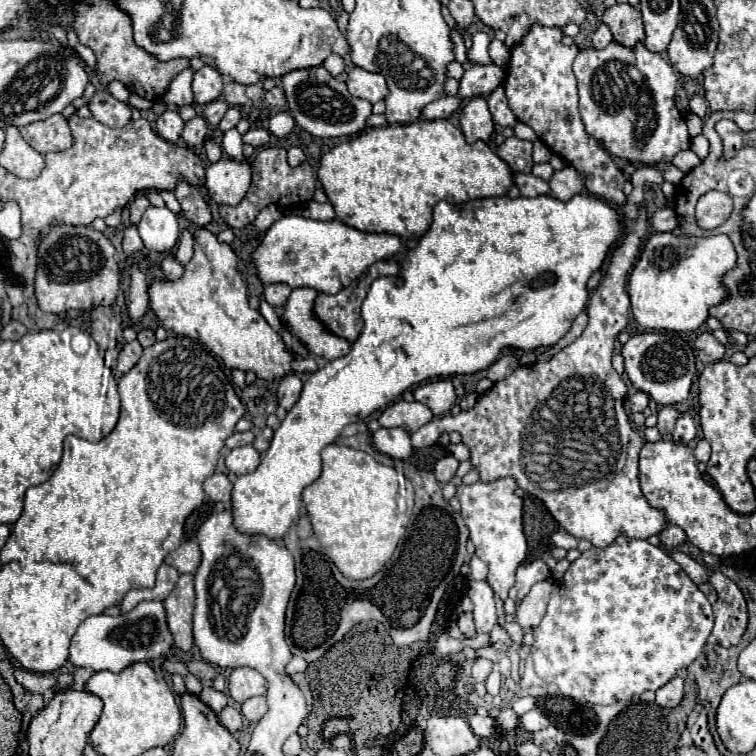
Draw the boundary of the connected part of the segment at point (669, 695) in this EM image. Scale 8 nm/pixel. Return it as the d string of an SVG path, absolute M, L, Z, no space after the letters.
M675 676L663 688L657 690L657 704L663 708L675 708L683 700L683 678Z

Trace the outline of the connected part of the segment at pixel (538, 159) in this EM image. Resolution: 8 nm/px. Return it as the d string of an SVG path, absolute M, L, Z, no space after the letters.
M537 139L533 142L533 152L532 158L535 164L548 162L552 156L551 150L541 142L541 140Z

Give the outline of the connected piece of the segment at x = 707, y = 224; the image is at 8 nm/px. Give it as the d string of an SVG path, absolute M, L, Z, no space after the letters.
M711 190L711 192L703 194L697 202L697 214L695 214L697 224L705 230L713 230L727 220L731 210L733 210L731 196L725 192Z

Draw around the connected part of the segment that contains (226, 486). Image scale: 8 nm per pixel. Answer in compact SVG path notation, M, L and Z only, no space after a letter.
M215 472L213 476L209 476L205 480L205 492L207 492L207 496L213 502L229 504L229 500L231 500L231 488L233 486L231 486L227 474L221 474L221 472Z

